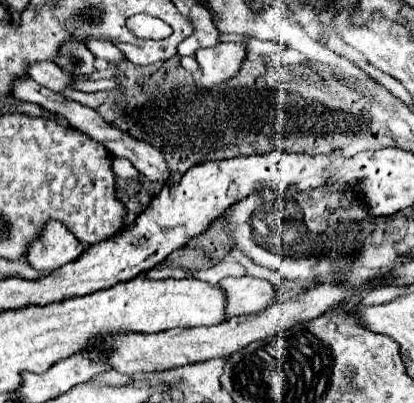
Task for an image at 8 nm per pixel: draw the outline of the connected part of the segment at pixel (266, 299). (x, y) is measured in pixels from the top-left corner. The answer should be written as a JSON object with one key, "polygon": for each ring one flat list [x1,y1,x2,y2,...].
{"polygon":[[248,275,226,277,218,285,226,293,226,319,244,313,260,313,274,301,276,295,276,289,270,281]]}

